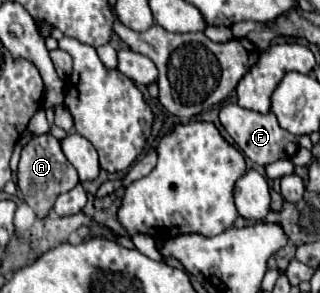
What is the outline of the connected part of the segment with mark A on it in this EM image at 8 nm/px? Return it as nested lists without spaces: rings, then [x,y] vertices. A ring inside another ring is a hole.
[[[43,134],[33,138],[21,152],[19,170],[17,170],[17,186],[23,194],[23,200],[33,208],[37,218],[45,218],[49,210],[55,204],[55,198],[79,184],[79,176],[75,174],[75,168],[67,162],[61,142],[53,138],[51,134]]]

